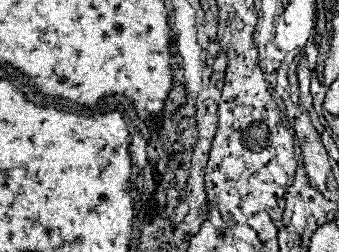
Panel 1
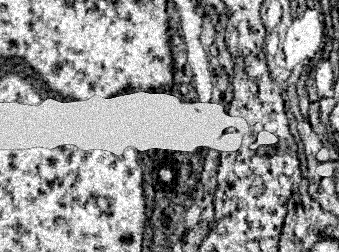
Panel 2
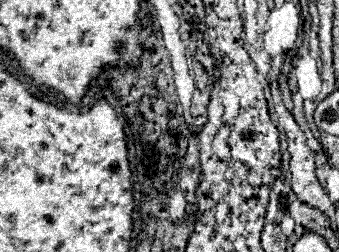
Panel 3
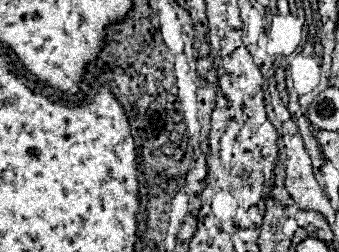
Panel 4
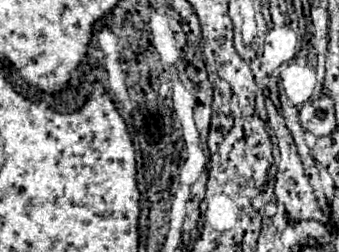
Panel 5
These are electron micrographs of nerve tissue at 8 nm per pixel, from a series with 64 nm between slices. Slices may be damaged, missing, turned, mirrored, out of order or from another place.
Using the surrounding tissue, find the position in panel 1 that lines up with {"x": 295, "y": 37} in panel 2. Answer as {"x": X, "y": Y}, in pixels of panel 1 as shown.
{"x": 286, "y": 28}

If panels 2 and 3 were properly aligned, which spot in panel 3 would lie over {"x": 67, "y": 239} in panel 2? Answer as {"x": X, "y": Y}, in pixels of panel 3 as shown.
{"x": 51, "y": 237}

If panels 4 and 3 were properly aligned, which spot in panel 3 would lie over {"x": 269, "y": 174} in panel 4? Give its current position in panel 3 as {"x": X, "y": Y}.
{"x": 268, "y": 174}

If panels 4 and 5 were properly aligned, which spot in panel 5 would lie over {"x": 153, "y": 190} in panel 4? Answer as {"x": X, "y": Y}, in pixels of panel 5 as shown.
{"x": 150, "y": 198}

